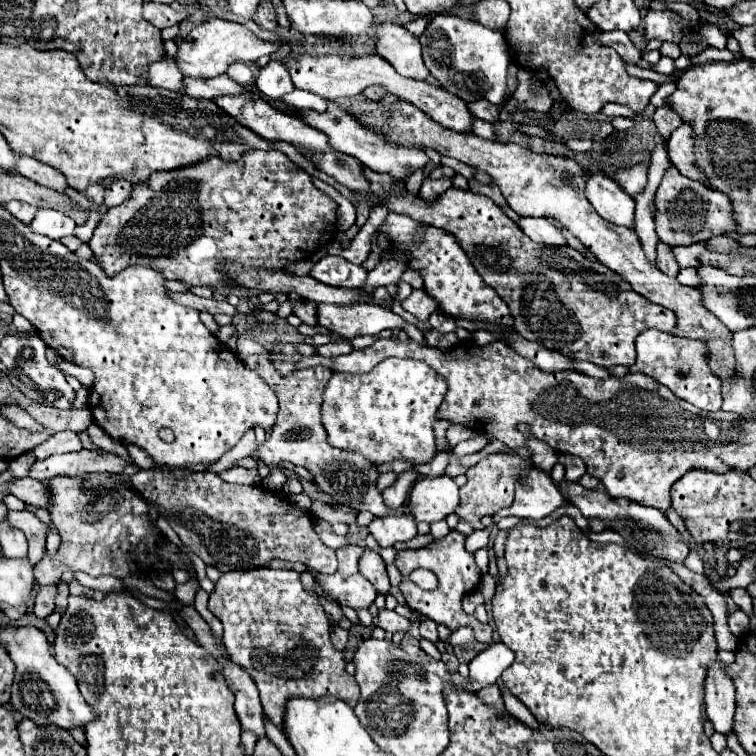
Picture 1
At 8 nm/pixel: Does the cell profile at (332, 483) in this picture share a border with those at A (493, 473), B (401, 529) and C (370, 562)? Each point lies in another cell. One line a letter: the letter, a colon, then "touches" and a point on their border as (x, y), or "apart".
A: apart
B: touches (386, 515)
C: apart

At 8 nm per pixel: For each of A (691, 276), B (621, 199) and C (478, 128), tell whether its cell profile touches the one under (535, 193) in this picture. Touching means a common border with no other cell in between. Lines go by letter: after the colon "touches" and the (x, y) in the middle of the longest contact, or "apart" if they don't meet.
A: touches (686, 285)
B: touches (596, 210)
C: touches (483, 138)

